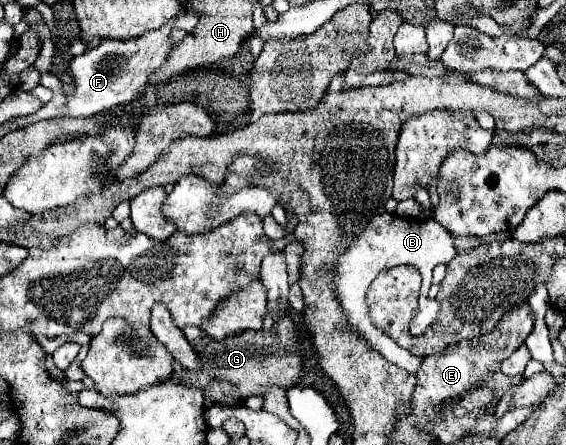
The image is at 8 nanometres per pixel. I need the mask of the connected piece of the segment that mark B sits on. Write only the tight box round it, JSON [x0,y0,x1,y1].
[334,213,456,321]

